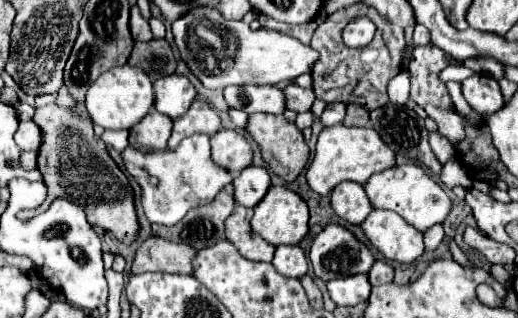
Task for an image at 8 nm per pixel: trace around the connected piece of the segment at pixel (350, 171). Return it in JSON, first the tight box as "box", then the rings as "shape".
{"box":[307,124,395,196],"shape":[[[343,124],[325,128],[317,140],[315,158],[307,170],[307,182],[311,190],[327,196],[339,182],[353,180],[365,184],[371,174],[395,166],[395,152],[385,146],[381,136],[373,128],[347,128]]]}

